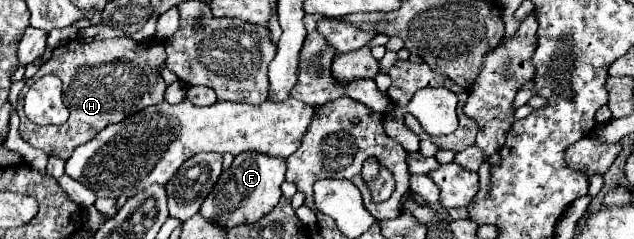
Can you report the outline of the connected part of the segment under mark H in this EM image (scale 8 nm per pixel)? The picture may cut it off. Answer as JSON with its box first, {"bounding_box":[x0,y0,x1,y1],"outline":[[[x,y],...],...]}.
{"bounding_box":[16,36,166,160],"outline":[[[128,36],[90,44],[70,40],[54,48],[50,62],[36,72],[32,82],[46,74],[58,76],[66,86],[64,104],[70,110],[70,118],[62,126],[38,126],[28,120],[28,116],[22,110],[22,100],[18,100],[16,110],[20,116],[20,136],[34,148],[44,150],[48,156],[68,160],[72,150],[90,142],[90,138],[94,138],[108,124],[118,124],[126,116],[164,100],[166,82],[158,72],[158,66],[164,62],[166,52],[162,42],[158,40],[136,42]]]}

